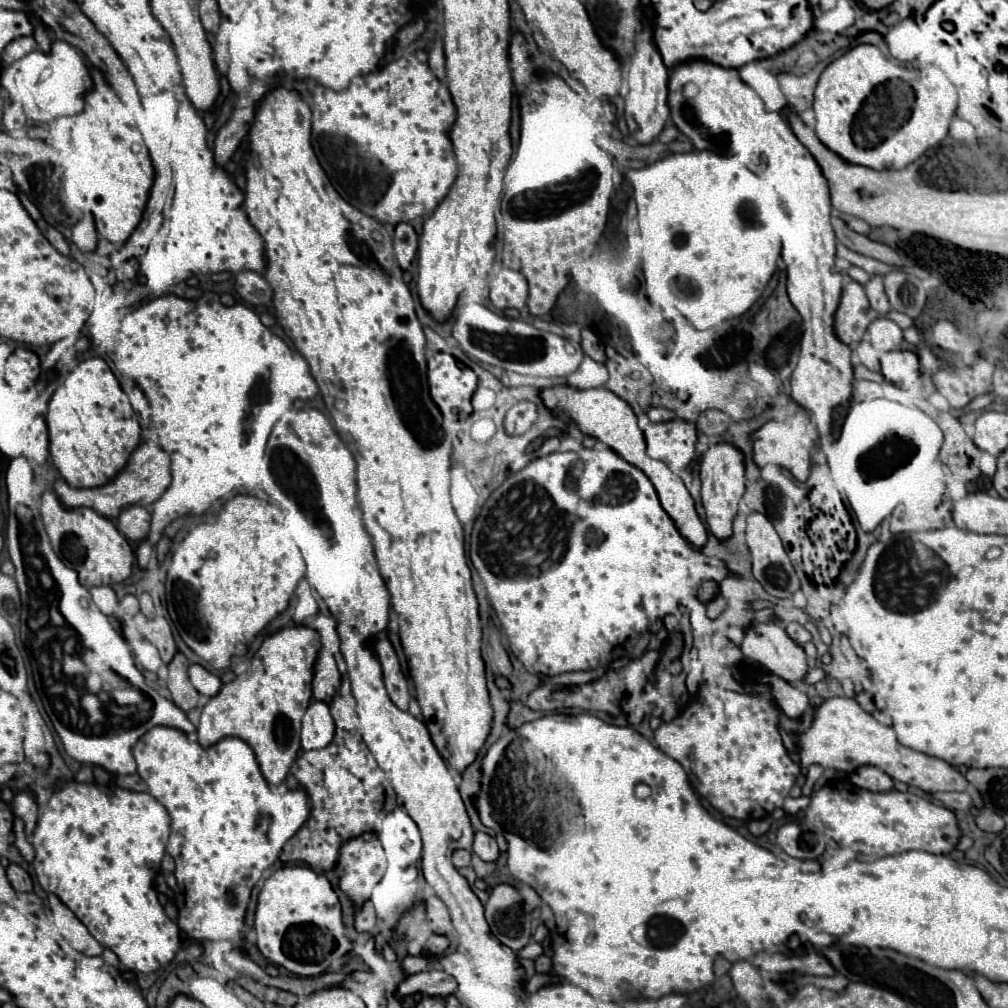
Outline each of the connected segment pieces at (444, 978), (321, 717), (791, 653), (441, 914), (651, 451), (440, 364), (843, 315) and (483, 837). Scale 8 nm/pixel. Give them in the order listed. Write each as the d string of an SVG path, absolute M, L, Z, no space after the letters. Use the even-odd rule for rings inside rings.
M429 968L425 972L417 972L413 976L407 976L397 986L397 1000L403 1000L411 994L425 994L425 996L449 996L457 988L455 980L437 968Z
M315 700L309 704L303 726L301 726L301 746L303 750L317 750L325 748L335 734L335 724L329 714L329 704Z
M767 622L767 624L755 624L755 626L749 626L747 632L745 632L745 638L741 642L741 650L743 650L743 656L747 660L753 660L757 662L759 666L767 668L771 674L781 674L781 678L789 684L799 684L805 680L807 676L807 654L805 650L787 636L785 628L773 624L773 622Z
M431 896L425 900L425 906L427 906L429 928L435 934L449 936L453 932L453 926L451 926L451 916L449 916L449 910L445 908L445 904L437 896Z
M685 420L649 424L645 428L647 454L665 462L673 472L683 470L695 456L697 428Z
M447 352L429 360L429 392L445 416L465 418L473 412L471 396L477 388L477 374Z
M851 280L841 294L841 302L839 308L835 312L835 330L837 336L845 342L859 342L861 336L865 334L867 326L879 318L877 312L873 312L873 308L869 308L869 300L865 296L865 290L859 282Z
M477 832L475 840L473 840L473 852L485 860L485 862L495 862L499 858L499 848L493 836L485 834L485 832Z

